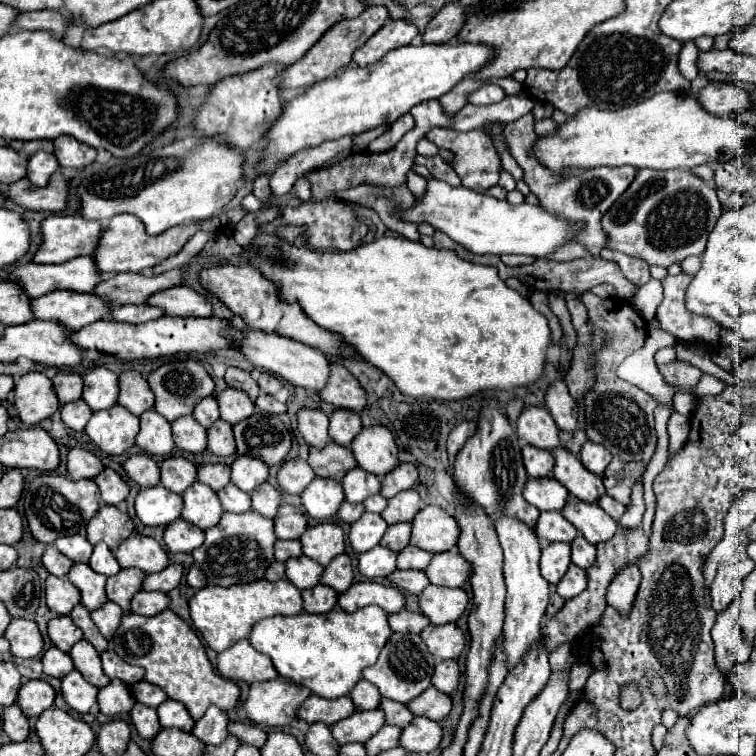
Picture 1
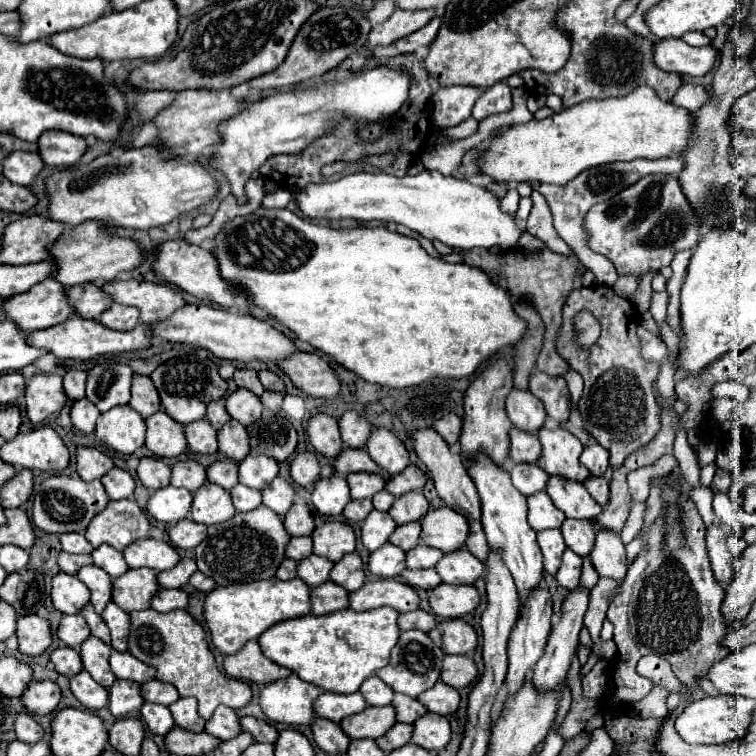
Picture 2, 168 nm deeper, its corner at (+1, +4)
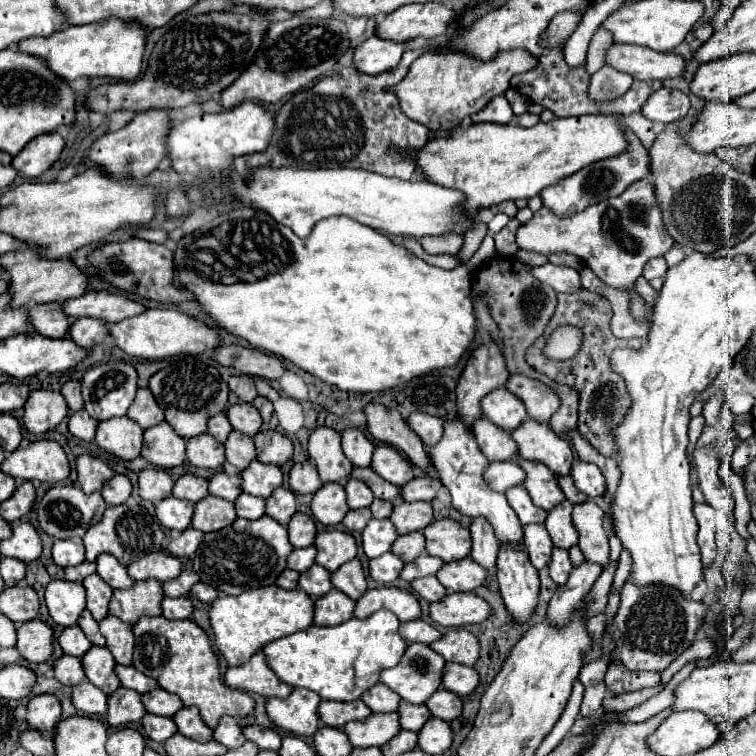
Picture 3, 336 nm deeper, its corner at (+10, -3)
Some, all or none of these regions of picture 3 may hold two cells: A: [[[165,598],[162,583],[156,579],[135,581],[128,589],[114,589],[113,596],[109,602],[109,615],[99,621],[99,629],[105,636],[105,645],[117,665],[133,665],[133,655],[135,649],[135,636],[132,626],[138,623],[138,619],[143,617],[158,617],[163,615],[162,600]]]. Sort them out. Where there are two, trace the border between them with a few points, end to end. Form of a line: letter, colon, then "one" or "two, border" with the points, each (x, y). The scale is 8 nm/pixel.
A: two, border (109, 615), (115, 615), (132, 625)

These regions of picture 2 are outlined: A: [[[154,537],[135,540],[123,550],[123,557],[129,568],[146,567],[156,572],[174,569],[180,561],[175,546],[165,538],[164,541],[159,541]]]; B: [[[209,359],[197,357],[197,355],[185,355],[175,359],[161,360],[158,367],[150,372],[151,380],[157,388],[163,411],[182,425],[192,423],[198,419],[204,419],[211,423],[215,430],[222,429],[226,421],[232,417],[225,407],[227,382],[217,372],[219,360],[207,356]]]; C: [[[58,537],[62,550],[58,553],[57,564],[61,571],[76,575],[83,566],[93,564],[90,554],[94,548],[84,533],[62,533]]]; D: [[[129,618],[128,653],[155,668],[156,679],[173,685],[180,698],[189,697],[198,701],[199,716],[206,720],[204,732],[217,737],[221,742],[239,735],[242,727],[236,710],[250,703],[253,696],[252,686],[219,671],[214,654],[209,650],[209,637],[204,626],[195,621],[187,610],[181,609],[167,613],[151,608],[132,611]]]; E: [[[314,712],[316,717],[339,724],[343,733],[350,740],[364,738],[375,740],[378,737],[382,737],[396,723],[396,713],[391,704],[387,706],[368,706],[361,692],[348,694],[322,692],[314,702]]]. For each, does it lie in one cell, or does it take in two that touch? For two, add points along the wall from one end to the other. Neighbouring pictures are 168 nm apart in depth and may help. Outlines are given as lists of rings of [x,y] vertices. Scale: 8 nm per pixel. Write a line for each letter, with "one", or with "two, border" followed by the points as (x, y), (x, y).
A: one
B: two, border (223, 398), (212, 400), (206, 406), (204, 417)
C: two, border (62, 551), (76, 553), (89, 554)
D: two, border (235, 710), (219, 704), (208, 720)
E: two, border (367, 706), (361, 711), (345, 716), (339, 723)

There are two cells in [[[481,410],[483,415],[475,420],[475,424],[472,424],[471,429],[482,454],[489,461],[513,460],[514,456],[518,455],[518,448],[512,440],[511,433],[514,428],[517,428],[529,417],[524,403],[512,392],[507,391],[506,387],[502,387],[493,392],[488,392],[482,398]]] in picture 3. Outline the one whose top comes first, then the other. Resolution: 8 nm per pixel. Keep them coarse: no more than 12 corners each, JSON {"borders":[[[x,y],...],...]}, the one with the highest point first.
{"borders":[[[506,387],[481,400],[484,417],[508,433],[529,417]],[[483,415],[471,426],[489,461],[518,455],[511,433]]]}

